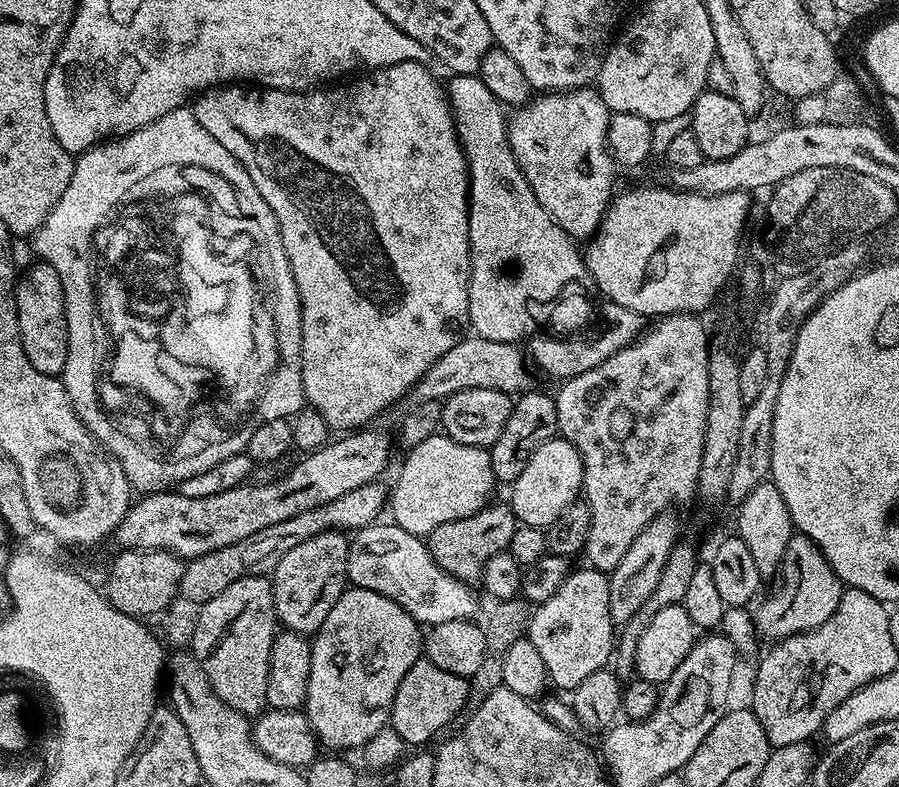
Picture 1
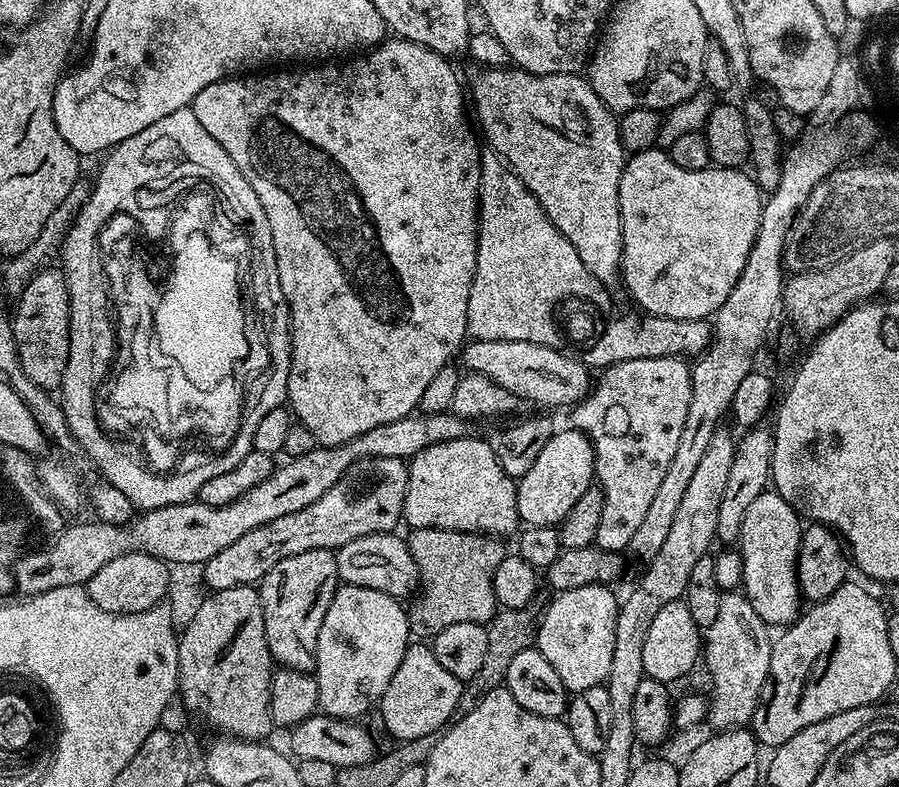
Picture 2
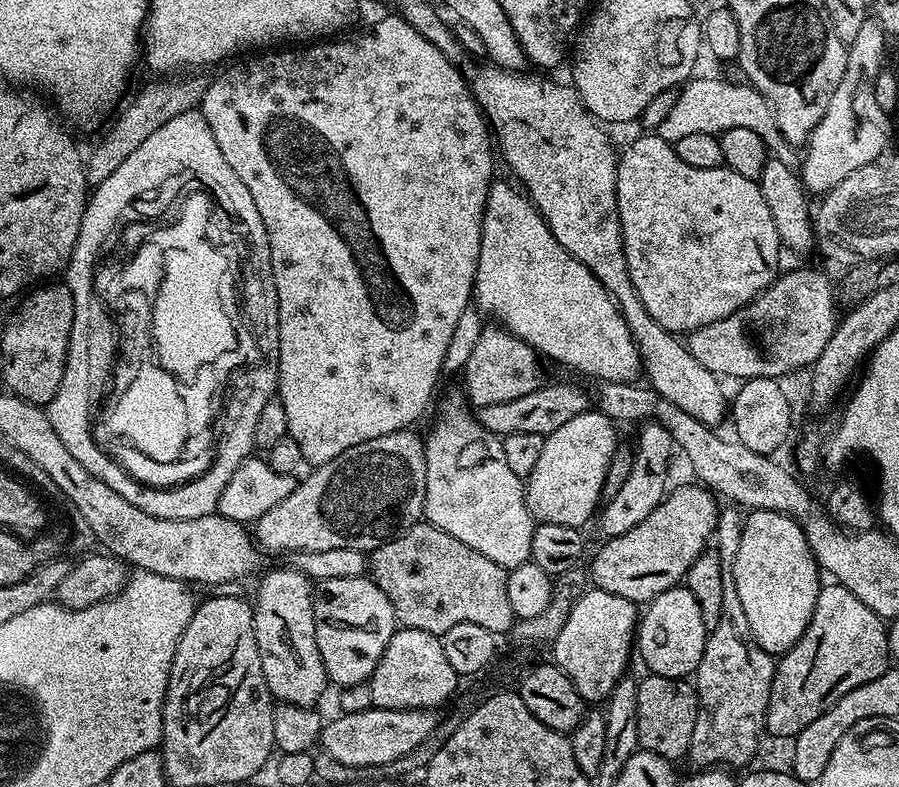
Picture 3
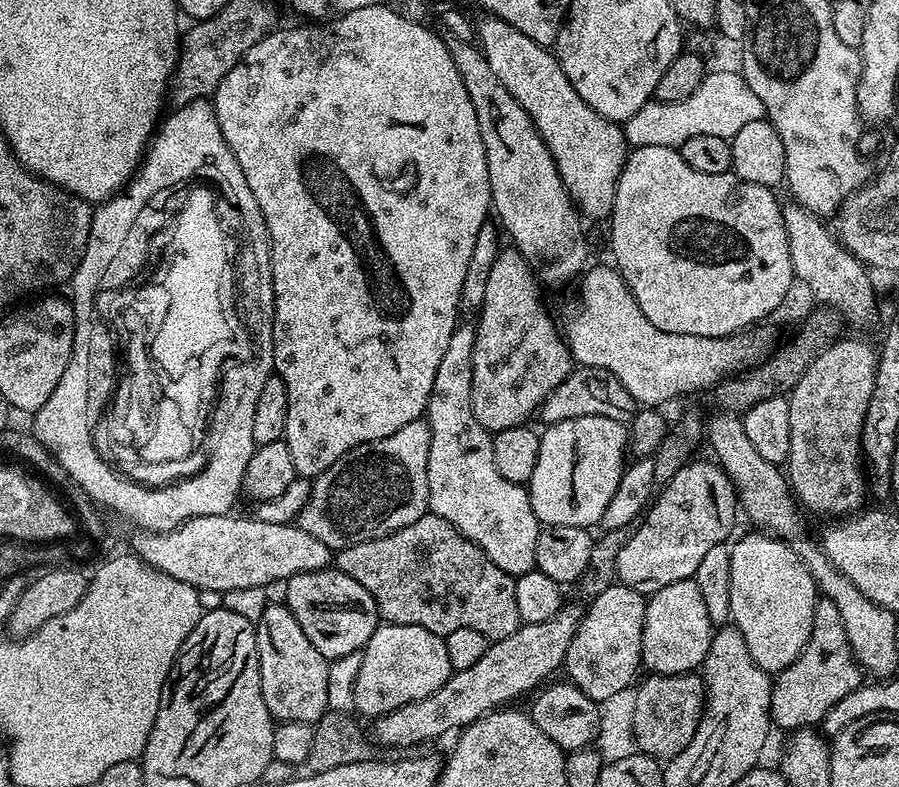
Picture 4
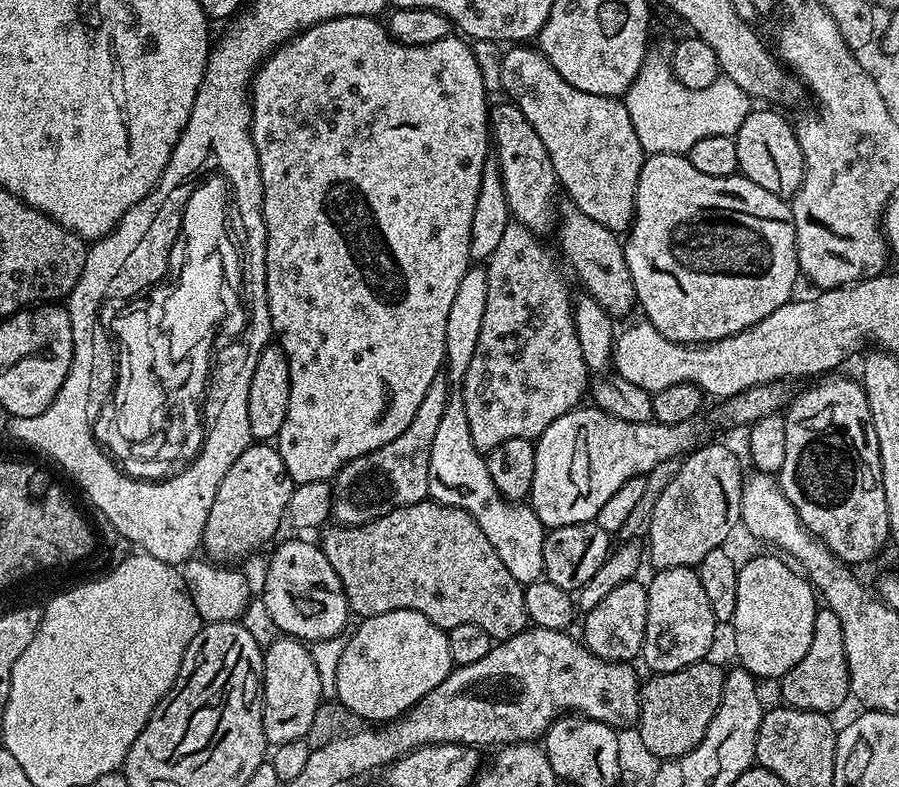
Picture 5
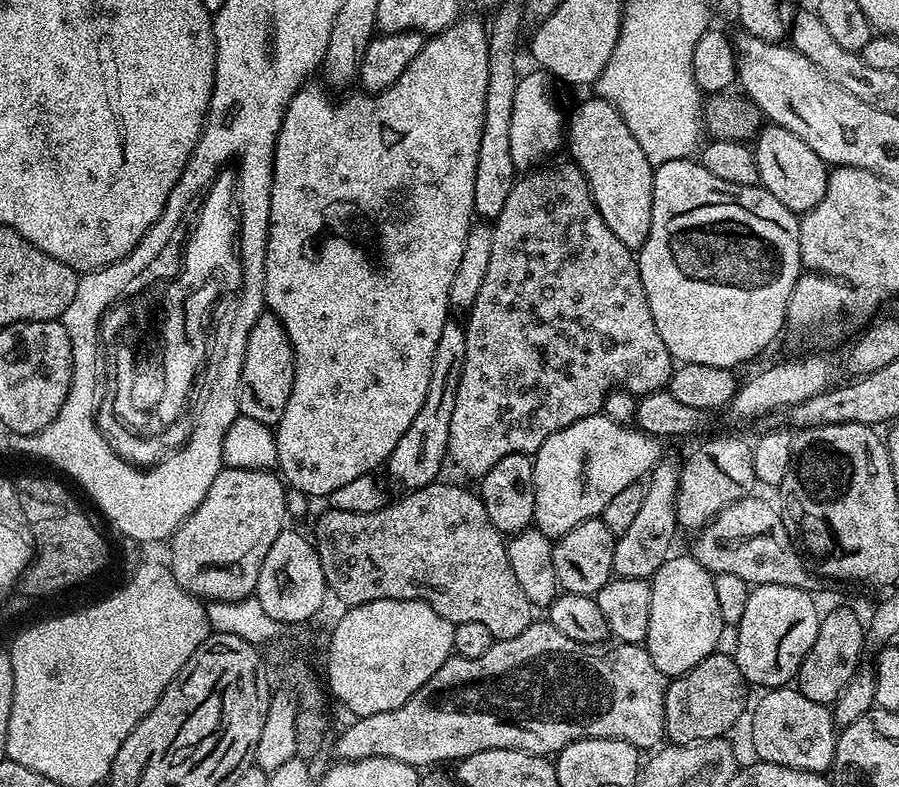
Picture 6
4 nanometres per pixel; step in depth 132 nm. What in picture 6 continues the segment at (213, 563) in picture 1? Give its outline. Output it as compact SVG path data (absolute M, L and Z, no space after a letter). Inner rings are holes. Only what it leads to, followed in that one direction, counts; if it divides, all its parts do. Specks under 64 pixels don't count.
M449 318L445 322L445 324L442 326L442 335L438 338L438 350L434 350L434 362L432 363L432 369L430 370L430 386L426 390L426 402L422 402L422 410L418 410L418 414L414 418L414 422L410 422L410 430L406 430L406 434L402 434L402 438L398 438L398 446L394 446L394 450L390 454L390 458L388 459L388 461L386 461L386 469L388 468L389 478L392 479L394 483L401 484L401 486L402 486L401 489L411 490L414 488L421 488L422 486L426 486L427 484L433 483L433 481L435 481L437 479L437 477L439 477L436 475L439 474L440 467L443 466L444 460L445 460L445 464L446 464L446 457L448 456L448 439L450 438L450 417L452 417L452 415L454 415L454 402L458 399L458 382L462 382L462 366L466 362L466 334L464 333L464 329L465 329L465 325L463 323L461 323L461 321L459 324L459 322L456 321L456 318Z

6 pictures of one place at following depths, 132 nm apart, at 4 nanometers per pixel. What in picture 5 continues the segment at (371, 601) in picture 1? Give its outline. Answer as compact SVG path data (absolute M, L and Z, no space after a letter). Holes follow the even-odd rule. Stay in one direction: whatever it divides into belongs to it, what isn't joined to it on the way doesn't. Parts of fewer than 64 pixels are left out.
M284 540L272 552L264 572L264 608L277 633L301 642L328 640L348 624L350 609L346 594L340 591L340 579L319 543L308 540Z

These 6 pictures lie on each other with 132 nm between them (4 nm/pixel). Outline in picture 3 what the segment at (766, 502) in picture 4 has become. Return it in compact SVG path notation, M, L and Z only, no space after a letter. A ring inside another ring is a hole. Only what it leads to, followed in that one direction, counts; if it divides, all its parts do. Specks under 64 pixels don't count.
M468 62L472 64L463 65L462 75L468 81L469 88L472 89L472 97L476 99L476 103L480 105L491 131L494 133L494 144L504 155L504 160L508 163L508 168L521 180L523 191L531 200L534 207L540 212L542 217L548 224L548 228L554 234L554 238L558 242L558 246L562 246L562 250L566 250L574 258L578 258L578 262L582 262L582 266L586 266L590 270L590 274L594 274L594 278L598 278L598 282L602 282L604 289L609 292L616 301L616 305L620 308L622 318L626 318L626 326L630 326L630 334L634 338L634 342L640 351L640 363L642 365L643 375L648 375L647 383L655 390L663 400L674 402L674 406L678 406L682 410L686 410L686 414L690 414L690 418L698 418L698 422L709 426L720 426L716 424L725 423L726 413L730 408L730 400L726 395L724 397L724 388L721 377L715 376L710 370L706 370L706 366L702 366L694 359L694 354L688 352L687 347L682 343L681 337L675 332L667 332L657 320L650 314L650 310L646 310L646 306L642 306L642 298L638 298L638 290L634 290L634 282L630 278L630 270L626 266L626 254L624 253L624 235L622 234L622 226L620 225L620 215L618 214L618 202L616 201L616 165L618 163L617 149L612 149L612 144L608 141L608 136L603 132L601 121L597 120L587 108L584 107L579 96L576 95L576 89L569 86L567 83L555 84L552 80L539 80L536 76L520 76L519 71L509 70L507 68L498 68L495 66L487 66L488 68L479 68L479 63Z

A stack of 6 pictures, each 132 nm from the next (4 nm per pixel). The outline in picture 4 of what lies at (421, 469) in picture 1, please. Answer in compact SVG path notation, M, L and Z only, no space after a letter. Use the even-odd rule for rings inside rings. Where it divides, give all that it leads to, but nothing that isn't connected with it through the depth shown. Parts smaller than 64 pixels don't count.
M461 323L450 334L450 346L442 353L438 374L434 374L434 386L430 390L426 419L430 426L430 462L428 463L428 506L433 516L446 518L467 540L472 540L502 570L515 578L530 572L536 566L536 539L542 527L532 509L532 500L523 484L506 482L494 466L493 433L487 432L474 418L472 409L472 379L474 378L474 342L476 330L471 323Z

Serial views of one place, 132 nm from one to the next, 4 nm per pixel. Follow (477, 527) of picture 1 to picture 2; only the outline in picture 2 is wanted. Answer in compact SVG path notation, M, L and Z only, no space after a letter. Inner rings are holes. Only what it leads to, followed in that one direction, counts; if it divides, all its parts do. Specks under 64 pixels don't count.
M413 528L407 533L406 541L420 571L418 591L411 601L413 604L409 603L406 608L409 633L416 638L431 638L446 630L446 626L454 626L454 622L487 625L498 611L494 598L494 570L498 570L498 562L505 558L505 541L482 532L455 532L441 528Z

